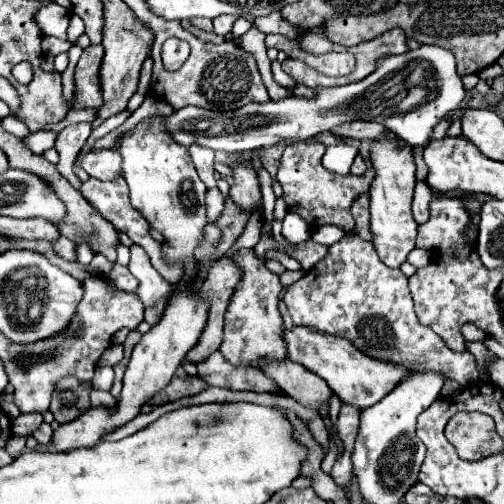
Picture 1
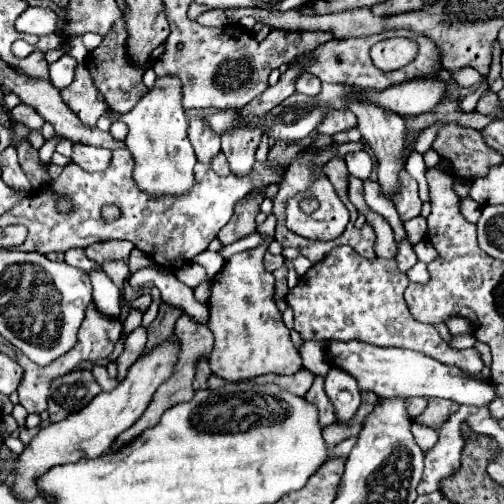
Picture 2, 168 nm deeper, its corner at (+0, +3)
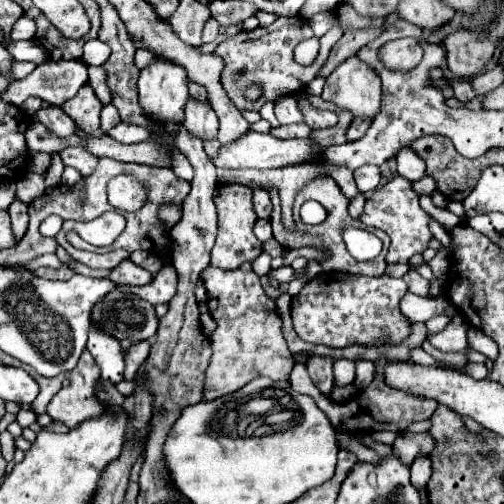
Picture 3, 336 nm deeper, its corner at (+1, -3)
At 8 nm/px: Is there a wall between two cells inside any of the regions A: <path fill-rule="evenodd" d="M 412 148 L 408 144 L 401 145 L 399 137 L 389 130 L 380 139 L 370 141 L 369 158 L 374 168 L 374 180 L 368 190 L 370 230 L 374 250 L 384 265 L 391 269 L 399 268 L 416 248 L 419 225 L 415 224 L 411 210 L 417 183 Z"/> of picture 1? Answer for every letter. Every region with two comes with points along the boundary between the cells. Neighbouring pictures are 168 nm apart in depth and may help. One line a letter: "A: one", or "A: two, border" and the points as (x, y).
A: one

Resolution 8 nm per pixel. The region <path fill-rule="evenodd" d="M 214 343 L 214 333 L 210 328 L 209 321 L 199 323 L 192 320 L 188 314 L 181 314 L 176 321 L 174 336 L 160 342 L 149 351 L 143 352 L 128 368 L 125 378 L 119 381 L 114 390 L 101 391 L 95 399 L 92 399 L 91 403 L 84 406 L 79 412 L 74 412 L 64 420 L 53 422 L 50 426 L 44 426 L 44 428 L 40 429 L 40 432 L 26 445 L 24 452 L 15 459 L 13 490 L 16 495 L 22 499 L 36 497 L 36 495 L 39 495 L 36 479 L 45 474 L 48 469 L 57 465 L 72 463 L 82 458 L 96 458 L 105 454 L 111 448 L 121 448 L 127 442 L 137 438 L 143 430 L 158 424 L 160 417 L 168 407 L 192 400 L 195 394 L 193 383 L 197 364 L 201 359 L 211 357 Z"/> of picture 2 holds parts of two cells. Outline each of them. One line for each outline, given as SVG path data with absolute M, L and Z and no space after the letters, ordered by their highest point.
M183 313L176 321L174 337L180 344L180 352L176 367L172 371L172 376L156 389L156 393L154 393L150 405L148 408L145 408L145 412L140 415L140 418L138 418L130 428L127 428L118 435L118 438L116 438L113 443L113 449L121 448L124 444L127 444L127 442L137 438L143 430L152 428L152 426L158 424L160 417L168 407L192 400L192 397L195 394L193 383L197 364L199 364L201 359L211 357L211 352L214 350L215 343L214 333L210 328L209 321L206 323L199 323L198 321L192 320L188 314Z
M174 336L143 352L128 368L125 378L112 391L101 391L91 403L64 420L44 426L15 459L13 490L19 498L32 499L39 495L36 479L54 466L72 463L82 458L96 458L113 447L121 432L130 428L148 408L156 389L166 382L176 367L180 344Z

